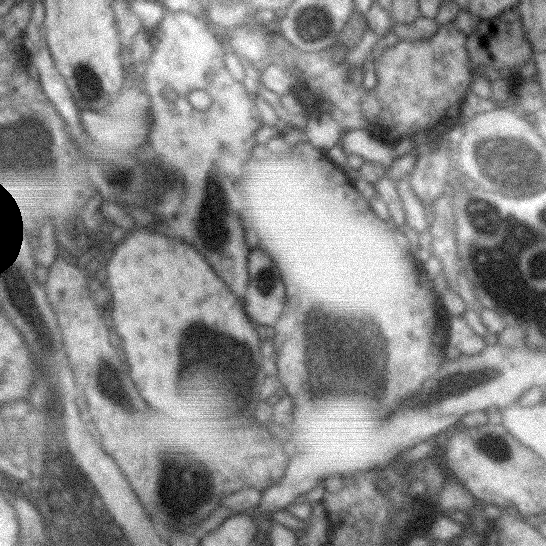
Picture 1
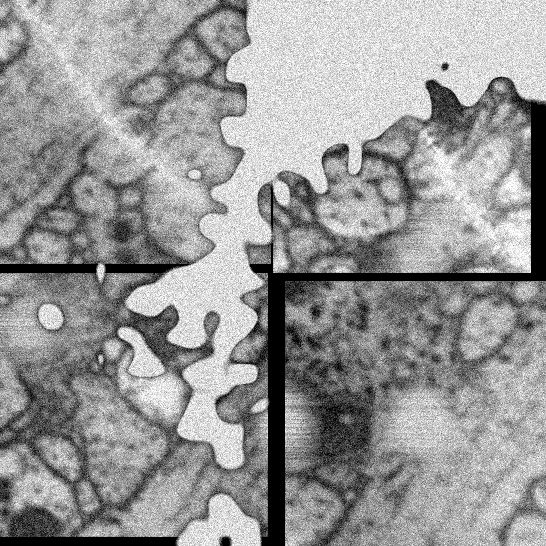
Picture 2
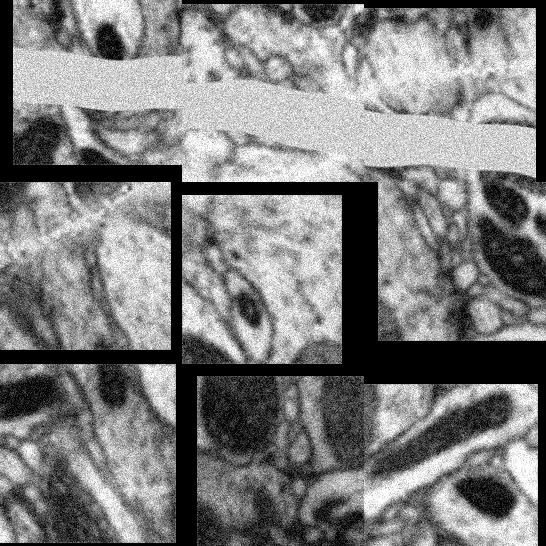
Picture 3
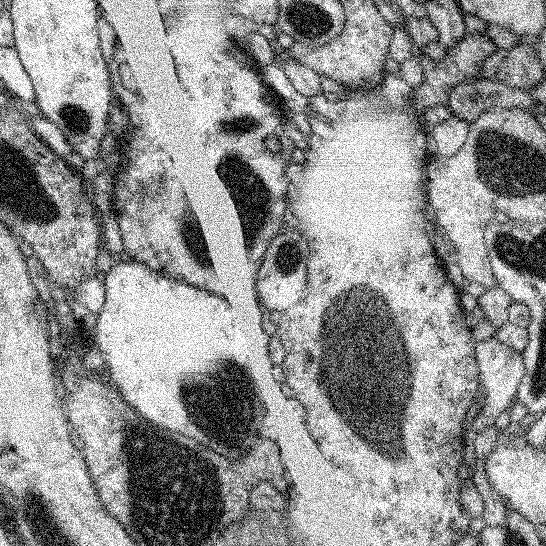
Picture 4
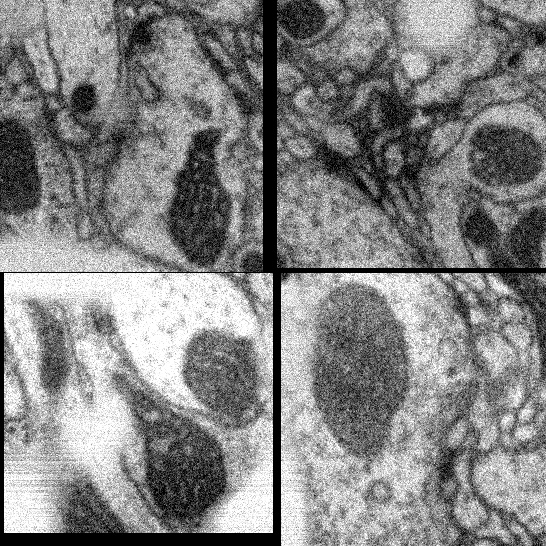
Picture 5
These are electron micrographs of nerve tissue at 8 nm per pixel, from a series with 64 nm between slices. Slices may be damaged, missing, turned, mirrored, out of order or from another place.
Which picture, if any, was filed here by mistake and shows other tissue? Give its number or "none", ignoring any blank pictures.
2

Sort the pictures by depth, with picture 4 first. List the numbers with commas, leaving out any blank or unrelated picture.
4, 5, 1, 3

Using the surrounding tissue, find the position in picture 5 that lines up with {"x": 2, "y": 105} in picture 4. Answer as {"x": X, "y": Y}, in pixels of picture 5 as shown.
{"x": 19, "y": 92}

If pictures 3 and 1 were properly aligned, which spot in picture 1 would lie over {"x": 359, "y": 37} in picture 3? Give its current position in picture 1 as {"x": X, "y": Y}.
{"x": 355, "y": 55}

